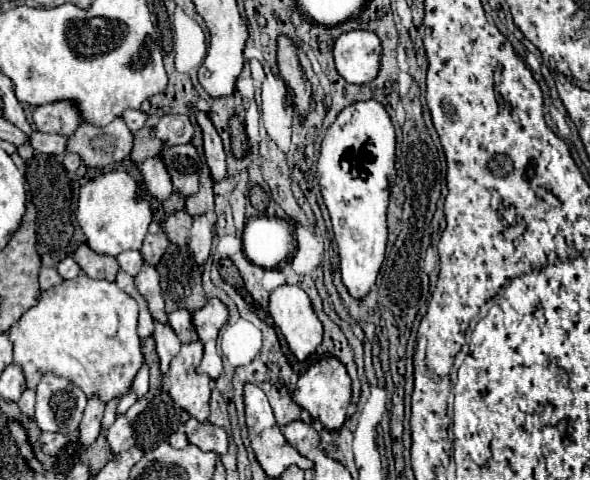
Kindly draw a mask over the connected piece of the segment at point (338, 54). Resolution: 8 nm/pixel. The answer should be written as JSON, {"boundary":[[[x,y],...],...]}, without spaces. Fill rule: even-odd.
{"boundary":[[[367,30],[341,34],[333,44],[333,62],[349,84],[367,84],[379,74],[381,40]]]}

